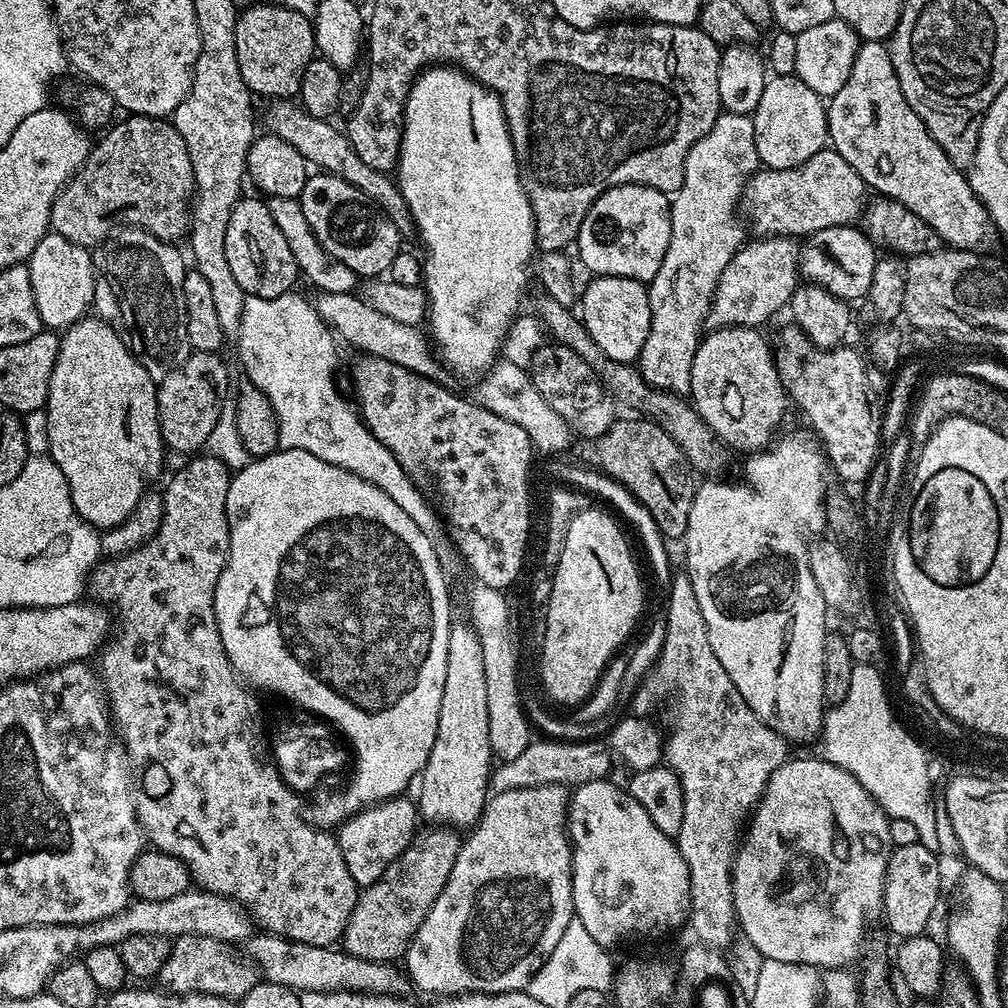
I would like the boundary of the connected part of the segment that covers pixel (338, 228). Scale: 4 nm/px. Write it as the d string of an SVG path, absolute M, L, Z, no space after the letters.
M312 174L298 199L318 242L338 262L350 266L357 277L383 277L401 252L402 237L394 222L362 190L350 186L350 182L331 174Z

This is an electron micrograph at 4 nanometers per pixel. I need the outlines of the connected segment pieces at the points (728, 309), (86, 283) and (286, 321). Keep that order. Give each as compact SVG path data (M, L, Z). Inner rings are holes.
M790 236L752 238L730 258L730 266L722 270L706 321L709 329L746 326L760 328L791 301L801 279L801 245Z
M48 231L34 246L26 261L34 302L38 306L40 323L48 330L63 330L89 315L88 307L98 296L98 268L94 256L80 244L62 238L62 234Z
M291 291L278 298L247 297L244 301L244 308L240 312L240 329L234 334L236 348L240 351L240 364L244 367L244 376L258 390L264 392L266 398L269 399L270 406L273 407L280 427L279 447L306 450L314 454L314 458L322 458L322 462L330 462L334 466L358 474L358 478L390 494L390 499L398 502L398 506L402 506L402 510L406 510L410 518L424 516L424 512L433 509L430 500L420 496L419 490L416 489L419 487L412 477L407 472L400 471L398 458L394 458L391 450L382 446L378 438L374 438L374 434L364 424L359 411L351 403L348 405L336 389L337 341L334 339L332 329L316 313L315 303L303 300L302 297L296 295L295 291Z

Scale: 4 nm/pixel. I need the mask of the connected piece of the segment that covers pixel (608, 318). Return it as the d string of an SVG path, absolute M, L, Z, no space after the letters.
M597 276L589 279L589 284L582 288L578 300L578 315L585 330L594 338L600 353L615 364L632 364L639 361L640 351L646 342L646 334L650 334L650 302L648 289L641 281L617 276Z

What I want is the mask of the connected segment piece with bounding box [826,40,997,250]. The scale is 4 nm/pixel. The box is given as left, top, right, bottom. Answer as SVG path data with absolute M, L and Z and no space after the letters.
M866 40L859 45L853 60L853 69L845 85L827 101L828 137L833 152L842 154L850 166L864 179L865 185L881 197L898 200L906 210L910 210L926 226L940 236L949 248L965 250L988 250L992 236L997 235L996 225L992 223L986 206L979 196L974 194L967 175L950 162L950 158L934 142L930 130L914 114L900 89L898 74L892 65L892 56L888 53L888 44L878 40Z

